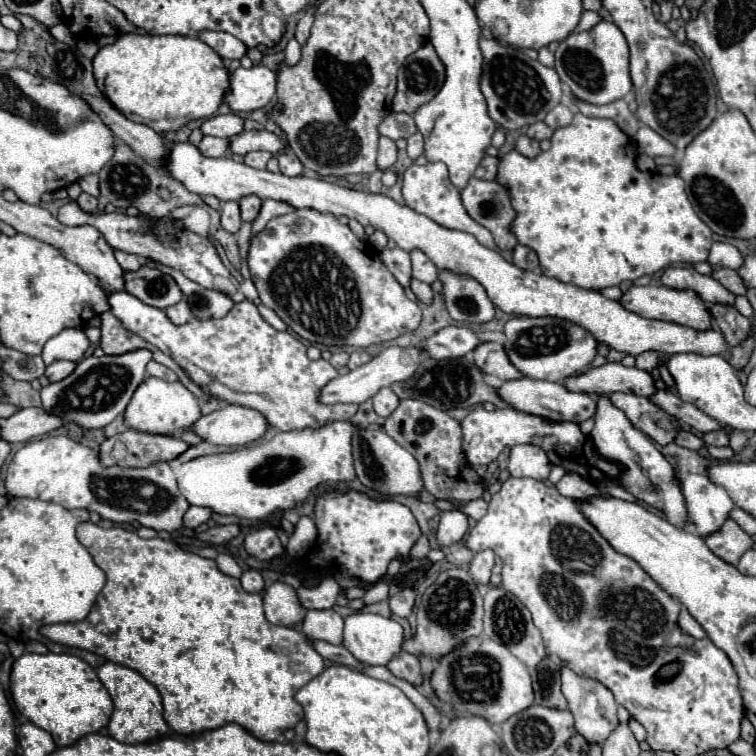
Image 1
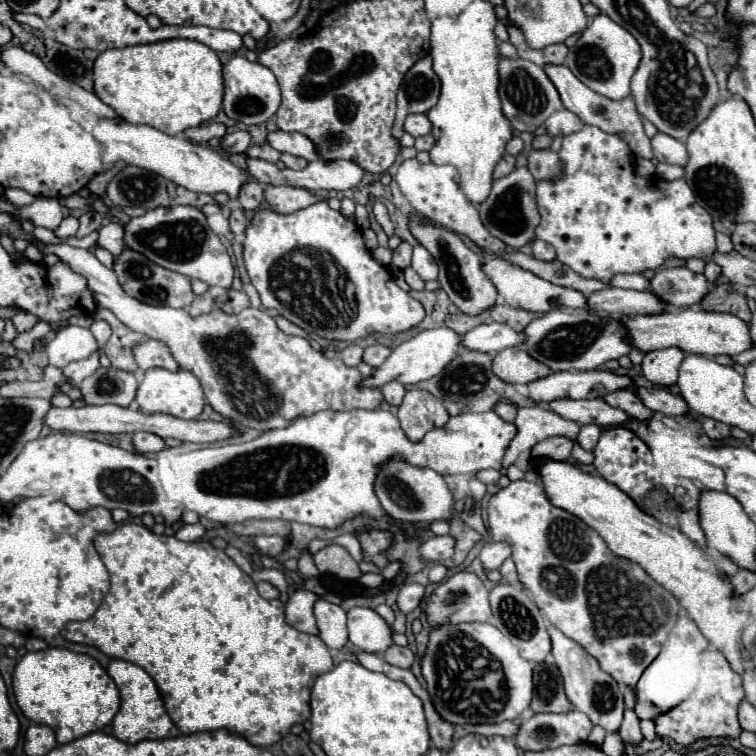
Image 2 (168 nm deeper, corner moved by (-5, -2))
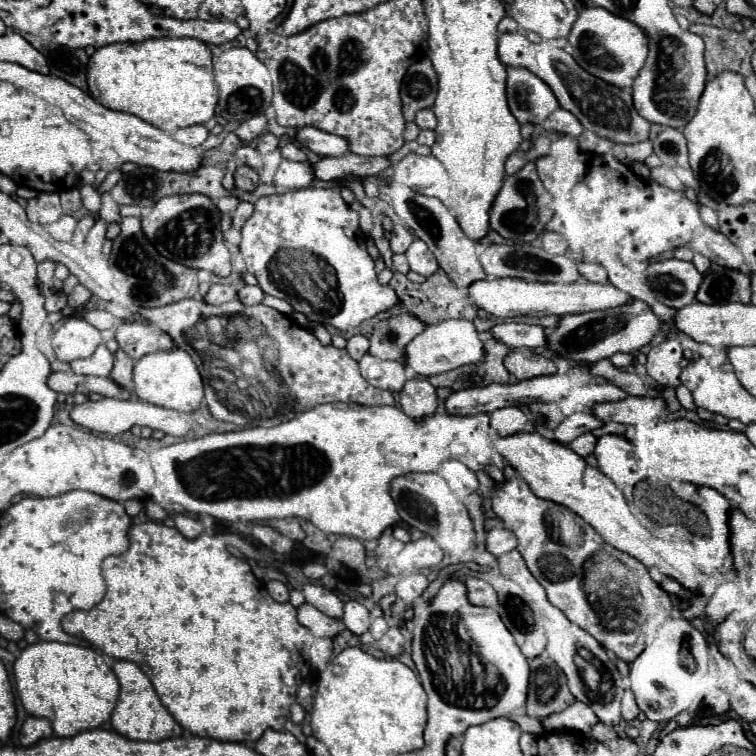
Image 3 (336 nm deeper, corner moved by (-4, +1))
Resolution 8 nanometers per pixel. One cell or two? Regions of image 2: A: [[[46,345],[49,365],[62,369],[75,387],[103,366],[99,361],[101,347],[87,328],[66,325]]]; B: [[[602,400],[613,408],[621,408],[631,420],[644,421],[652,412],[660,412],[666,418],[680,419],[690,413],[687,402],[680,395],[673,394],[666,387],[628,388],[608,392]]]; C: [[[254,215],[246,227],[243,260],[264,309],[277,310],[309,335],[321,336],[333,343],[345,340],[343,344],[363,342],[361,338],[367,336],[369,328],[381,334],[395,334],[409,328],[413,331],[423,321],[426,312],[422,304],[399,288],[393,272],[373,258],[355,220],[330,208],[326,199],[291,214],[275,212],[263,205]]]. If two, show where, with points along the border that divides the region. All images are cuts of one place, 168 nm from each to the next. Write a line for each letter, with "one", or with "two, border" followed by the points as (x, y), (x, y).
A: two, border (99, 351), (94, 351), (86, 358), (70, 361), (62, 369)
B: two, border (633, 388), (632, 390), (640, 401), (652, 411)
C: one

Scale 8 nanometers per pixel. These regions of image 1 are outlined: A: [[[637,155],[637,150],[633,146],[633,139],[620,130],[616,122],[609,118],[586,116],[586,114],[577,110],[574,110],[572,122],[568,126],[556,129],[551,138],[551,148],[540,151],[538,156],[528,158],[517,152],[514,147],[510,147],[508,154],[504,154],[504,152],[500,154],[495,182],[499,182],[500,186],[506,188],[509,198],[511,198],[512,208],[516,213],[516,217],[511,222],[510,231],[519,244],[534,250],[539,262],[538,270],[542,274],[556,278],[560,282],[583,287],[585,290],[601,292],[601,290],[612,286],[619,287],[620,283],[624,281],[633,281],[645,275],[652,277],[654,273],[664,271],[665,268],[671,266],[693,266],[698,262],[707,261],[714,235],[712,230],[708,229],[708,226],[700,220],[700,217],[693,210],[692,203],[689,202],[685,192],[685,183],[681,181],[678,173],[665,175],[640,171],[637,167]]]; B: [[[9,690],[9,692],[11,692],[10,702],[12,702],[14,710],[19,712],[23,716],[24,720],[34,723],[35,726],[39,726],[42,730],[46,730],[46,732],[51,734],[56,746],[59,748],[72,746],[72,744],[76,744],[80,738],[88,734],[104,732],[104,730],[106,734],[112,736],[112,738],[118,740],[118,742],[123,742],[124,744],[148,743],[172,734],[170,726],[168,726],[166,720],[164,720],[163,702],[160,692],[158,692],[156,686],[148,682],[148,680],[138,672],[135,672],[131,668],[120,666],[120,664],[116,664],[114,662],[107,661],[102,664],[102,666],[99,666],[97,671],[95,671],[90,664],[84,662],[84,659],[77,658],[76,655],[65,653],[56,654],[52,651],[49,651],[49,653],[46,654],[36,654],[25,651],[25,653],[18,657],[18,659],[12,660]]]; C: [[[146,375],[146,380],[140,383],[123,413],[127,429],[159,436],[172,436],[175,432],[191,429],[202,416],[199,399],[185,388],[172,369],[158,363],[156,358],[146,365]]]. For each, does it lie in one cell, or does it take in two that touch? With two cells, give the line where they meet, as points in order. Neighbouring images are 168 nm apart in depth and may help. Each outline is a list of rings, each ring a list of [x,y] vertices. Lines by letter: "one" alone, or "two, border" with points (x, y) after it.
A: one
B: two, border (97, 671), (96, 675), (111, 697), (113, 705), (105, 730)
C: two, border (147, 377), (152, 376), (167, 381), (178, 381)

